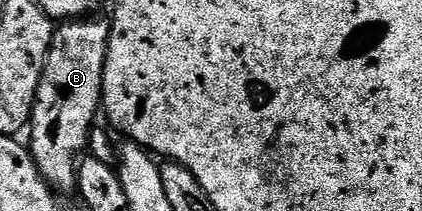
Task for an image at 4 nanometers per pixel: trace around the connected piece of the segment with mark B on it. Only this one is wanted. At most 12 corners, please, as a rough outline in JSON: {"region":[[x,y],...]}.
{"region":[[110,21],[54,27],[27,147],[76,189],[101,108]]}

